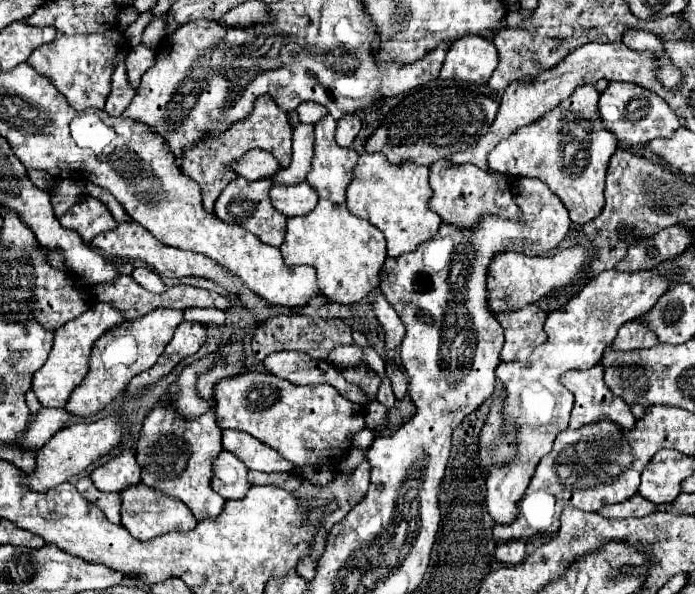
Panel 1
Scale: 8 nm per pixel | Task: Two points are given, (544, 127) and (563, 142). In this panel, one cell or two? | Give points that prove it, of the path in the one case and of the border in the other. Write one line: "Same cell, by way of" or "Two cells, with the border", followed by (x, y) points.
Same cell, by way of (559, 137)

